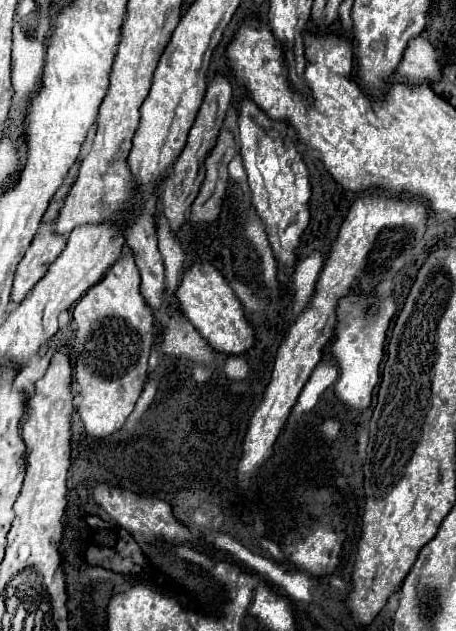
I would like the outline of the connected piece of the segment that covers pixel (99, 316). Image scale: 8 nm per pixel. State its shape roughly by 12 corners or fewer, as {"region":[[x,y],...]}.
{"region":[[132,250],[76,302],[78,414],[124,426],[154,318]]}

